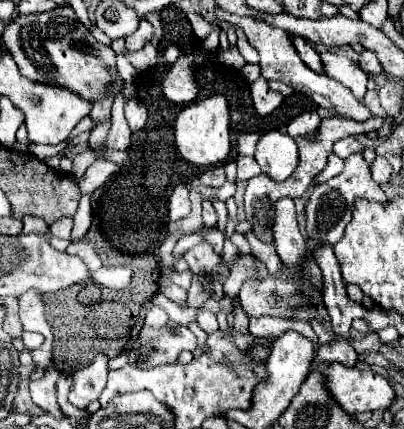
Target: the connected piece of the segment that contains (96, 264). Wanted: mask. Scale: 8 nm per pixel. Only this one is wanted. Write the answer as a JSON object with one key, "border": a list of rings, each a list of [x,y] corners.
{"border":[[[82,241],[70,243],[66,252],[71,255],[78,255],[91,270],[97,270],[102,267],[102,261],[96,253],[94,245],[89,242],[87,244],[82,243]]]}

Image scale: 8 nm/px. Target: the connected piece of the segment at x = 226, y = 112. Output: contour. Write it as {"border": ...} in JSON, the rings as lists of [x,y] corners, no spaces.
{"border":[[[212,95],[202,101],[190,103],[180,111],[176,119],[176,147],[180,155],[192,165],[216,165],[224,163],[230,155],[230,108],[222,95]]]}

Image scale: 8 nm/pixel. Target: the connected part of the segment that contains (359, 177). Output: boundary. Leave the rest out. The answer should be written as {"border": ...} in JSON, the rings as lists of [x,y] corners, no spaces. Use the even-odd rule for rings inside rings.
{"border":[[[362,153],[350,155],[344,163],[344,171],[332,179],[328,179],[326,183],[320,183],[312,189],[308,201],[306,201],[306,251],[308,255],[314,257],[316,247],[322,245],[334,245],[342,239],[346,225],[352,219],[352,207],[354,207],[354,199],[356,197],[366,197],[372,201],[380,201],[386,203],[388,197],[384,195],[382,187],[370,177],[370,167],[366,165]]]}

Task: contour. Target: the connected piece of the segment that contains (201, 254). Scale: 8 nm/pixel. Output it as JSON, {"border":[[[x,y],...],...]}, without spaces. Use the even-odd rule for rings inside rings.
{"border":[[[202,241],[202,243],[194,245],[192,249],[188,249],[184,253],[184,259],[186,259],[188,267],[194,273],[210,273],[222,261],[222,255],[216,253],[212,245],[208,245],[208,243]]]}

